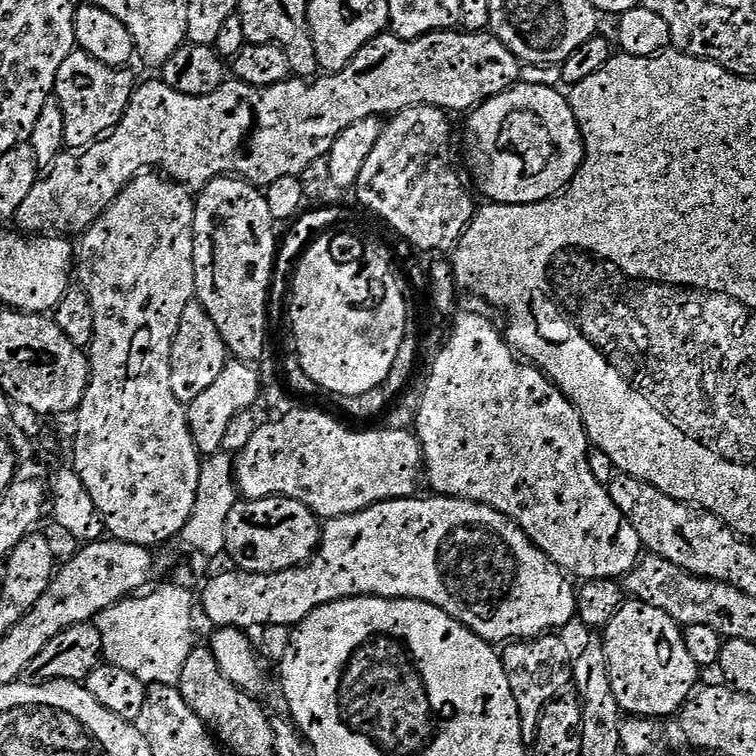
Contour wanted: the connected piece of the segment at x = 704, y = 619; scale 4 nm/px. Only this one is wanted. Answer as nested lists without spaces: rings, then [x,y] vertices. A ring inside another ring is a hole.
[[[644,554],[629,570],[624,584],[628,587],[629,597],[670,614],[670,618],[674,618],[677,624],[704,624],[708,630],[712,630],[716,620],[720,620],[720,604],[724,604],[724,608],[732,608],[732,600],[736,600],[736,596],[728,596],[728,592],[724,592],[724,582],[692,576],[686,570],[674,566],[674,562],[651,554]]]

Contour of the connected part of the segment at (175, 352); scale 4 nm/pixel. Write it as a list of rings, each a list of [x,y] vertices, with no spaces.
[[[199,302],[186,306],[182,314],[182,322],[171,337],[172,345],[172,385],[174,394],[180,403],[187,406],[198,394],[202,394],[208,386],[214,386],[218,378],[230,364],[230,353],[224,345],[222,334],[218,334],[218,326],[210,318],[210,314]]]

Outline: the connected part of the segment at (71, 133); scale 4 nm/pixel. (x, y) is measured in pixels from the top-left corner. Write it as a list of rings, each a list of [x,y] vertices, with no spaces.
[[[74,50],[68,55],[66,62],[62,62],[62,70],[58,70],[56,84],[61,87],[64,136],[69,140],[69,145],[80,146],[85,142],[99,140],[101,136],[111,132],[116,123],[124,117],[134,85],[137,83],[135,74],[127,72],[128,70],[124,66],[116,67],[98,62],[90,54],[79,50]]]

